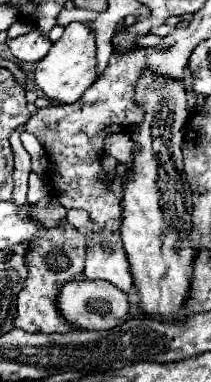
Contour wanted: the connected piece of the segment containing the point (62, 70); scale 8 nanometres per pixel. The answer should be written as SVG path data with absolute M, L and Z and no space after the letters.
M70 22L64 28L62 38L54 42L50 52L36 64L34 82L50 100L56 100L58 104L72 104L80 100L84 90L96 82L96 44L92 28L80 22Z

